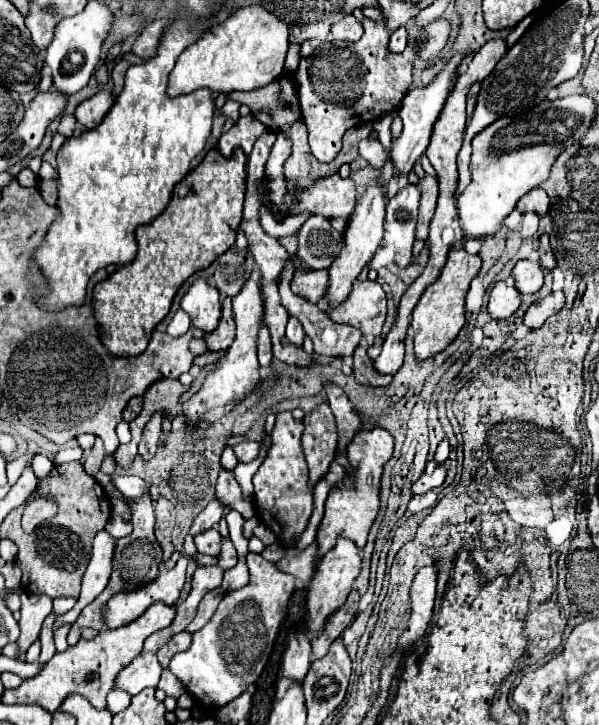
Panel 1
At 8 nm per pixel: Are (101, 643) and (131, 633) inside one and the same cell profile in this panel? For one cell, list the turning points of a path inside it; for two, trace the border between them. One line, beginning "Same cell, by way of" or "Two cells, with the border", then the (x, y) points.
Same cell, by way of (117, 641)

